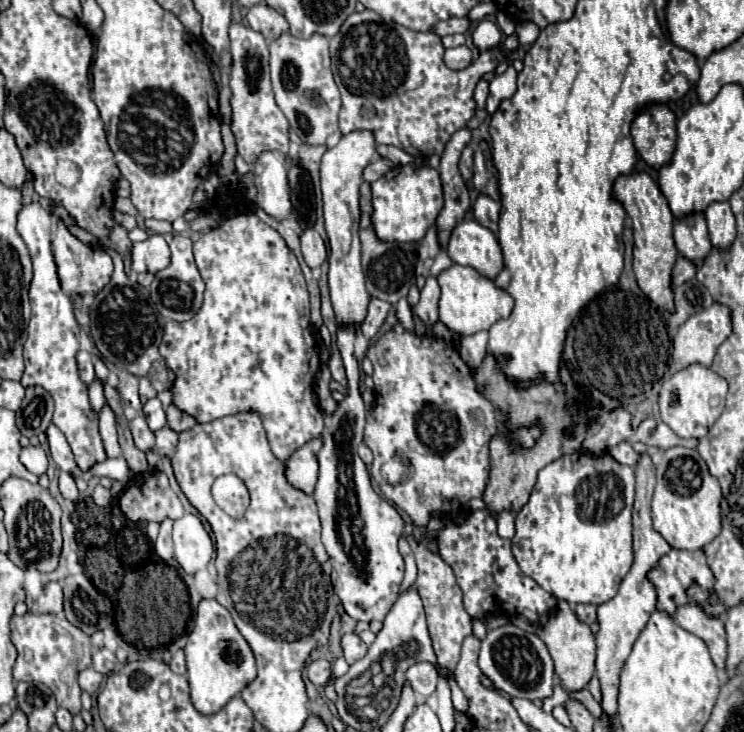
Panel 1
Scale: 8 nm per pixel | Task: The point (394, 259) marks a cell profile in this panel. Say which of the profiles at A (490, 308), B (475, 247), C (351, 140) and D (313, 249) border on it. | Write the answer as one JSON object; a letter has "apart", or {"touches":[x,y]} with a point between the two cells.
{"A":{"touches":[444,270]},"B":{"touches":[449,256]},"C":{"touches":[360,258]},"D":"apart"}

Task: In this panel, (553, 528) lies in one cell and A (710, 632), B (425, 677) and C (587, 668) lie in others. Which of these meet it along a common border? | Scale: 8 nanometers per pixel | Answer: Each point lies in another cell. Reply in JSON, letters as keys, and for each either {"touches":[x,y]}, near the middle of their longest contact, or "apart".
{"A":"apart","B":"apart","C":{"touches":[566,601]}}

